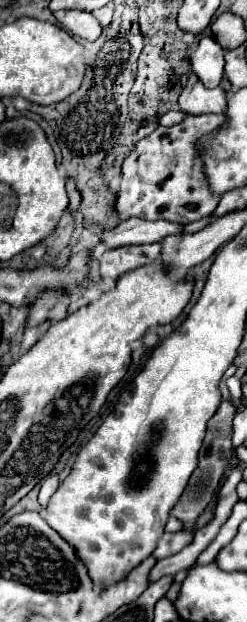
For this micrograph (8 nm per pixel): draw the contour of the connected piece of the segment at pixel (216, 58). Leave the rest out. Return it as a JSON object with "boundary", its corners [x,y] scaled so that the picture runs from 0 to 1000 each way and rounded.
{"boundary":[[[826,56],[794,82],[777,82],[777,114],[834,140],[891,137],[907,117],[907,79],[858,56]]]}

